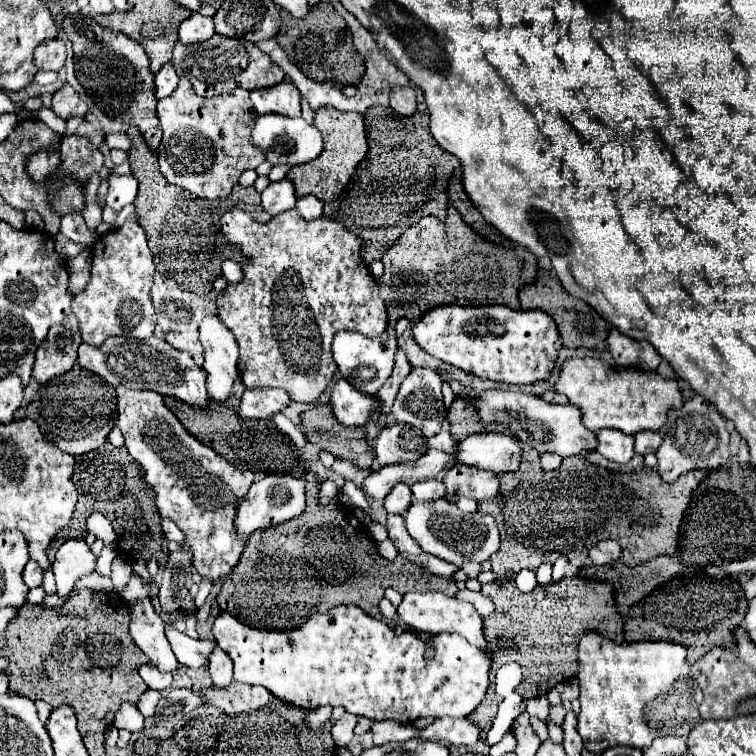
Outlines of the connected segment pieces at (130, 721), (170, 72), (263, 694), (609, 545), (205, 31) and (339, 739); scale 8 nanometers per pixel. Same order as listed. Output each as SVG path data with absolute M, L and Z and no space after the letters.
M125 702L125 704L117 710L113 726L119 728L119 730L129 730L131 734L137 734L137 732L143 730L143 720L145 720L145 718L143 718L143 714L137 710L137 706Z
M167 62L159 72L157 72L157 76L155 76L155 94L157 94L157 98L161 100L161 98L165 98L165 96L169 96L175 88L177 88L177 72L173 70L173 64L171 62Z
M233 682L233 686L229 686L227 690L217 690L217 692L213 690L209 698L213 698L215 706L221 708L225 714L233 716L233 714L269 706L269 702L273 700L273 694L263 686L249 686L249 684Z
M603 540L589 550L589 558L593 566L605 566L621 558L621 546L615 540Z
M193 12L187 20L181 22L179 26L179 40L189 44L189 42L203 42L213 36L213 18L203 16L199 12Z
M345 712L335 724L333 724L333 740L337 746L345 746L353 738L353 728L357 724L357 716Z

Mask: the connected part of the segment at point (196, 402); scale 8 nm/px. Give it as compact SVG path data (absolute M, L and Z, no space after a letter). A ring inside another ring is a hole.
M113 336L107 338L99 348L93 348L89 344L79 346L79 364L85 370L93 370L105 382L111 386L127 386L131 390L153 390L163 396L175 396L191 406L205 408L209 402L209 394L205 390L205 372L199 368L193 358L187 352L173 350L165 340L161 338L125 338L125 336Z

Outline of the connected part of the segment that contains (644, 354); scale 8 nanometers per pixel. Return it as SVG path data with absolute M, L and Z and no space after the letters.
M613 328L607 336L607 346L615 358L615 362L623 368L627 366L637 366L643 370L657 370L661 356L649 342L639 342L633 340L625 334L621 334L617 328Z

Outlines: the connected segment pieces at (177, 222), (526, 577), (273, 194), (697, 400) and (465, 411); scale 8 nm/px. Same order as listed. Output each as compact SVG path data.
M131 126L127 130L131 136L129 164L131 174L139 180L139 194L133 202L137 222L145 230L149 248L153 252L153 262L161 274L173 278L183 290L197 296L205 296L213 290L213 280L221 274L221 264L225 260L243 262L243 254L237 246L223 240L219 218L223 214L223 200L205 200L181 190L179 186L169 186L157 166L157 154L151 152L141 132Z
M521 570L521 572L515 576L515 584L519 586L521 592L531 592L531 590L537 586L535 572L533 572L533 570Z
M279 180L279 182L271 182L263 194L263 208L265 212L269 212L271 216L277 216L285 210L291 210L295 208L295 202L297 202L297 196L295 196L295 188L293 188L293 182L289 180Z
M695 394L691 400L685 400L681 408L671 408L669 410L669 416L667 416L667 422L661 430L663 434L663 444L661 448L657 450L657 470L661 474L661 478L665 482L673 482L679 474L683 472L689 472L689 470L713 470L713 468L719 468L723 464L723 458L725 458L725 450L729 446L729 432L725 428L725 418L713 410L703 396Z
M455 398L455 402L449 408L447 420L451 428L451 438L455 444L465 440L469 434L473 434L473 426L477 424L477 418L473 418L473 410L465 406L463 398Z

